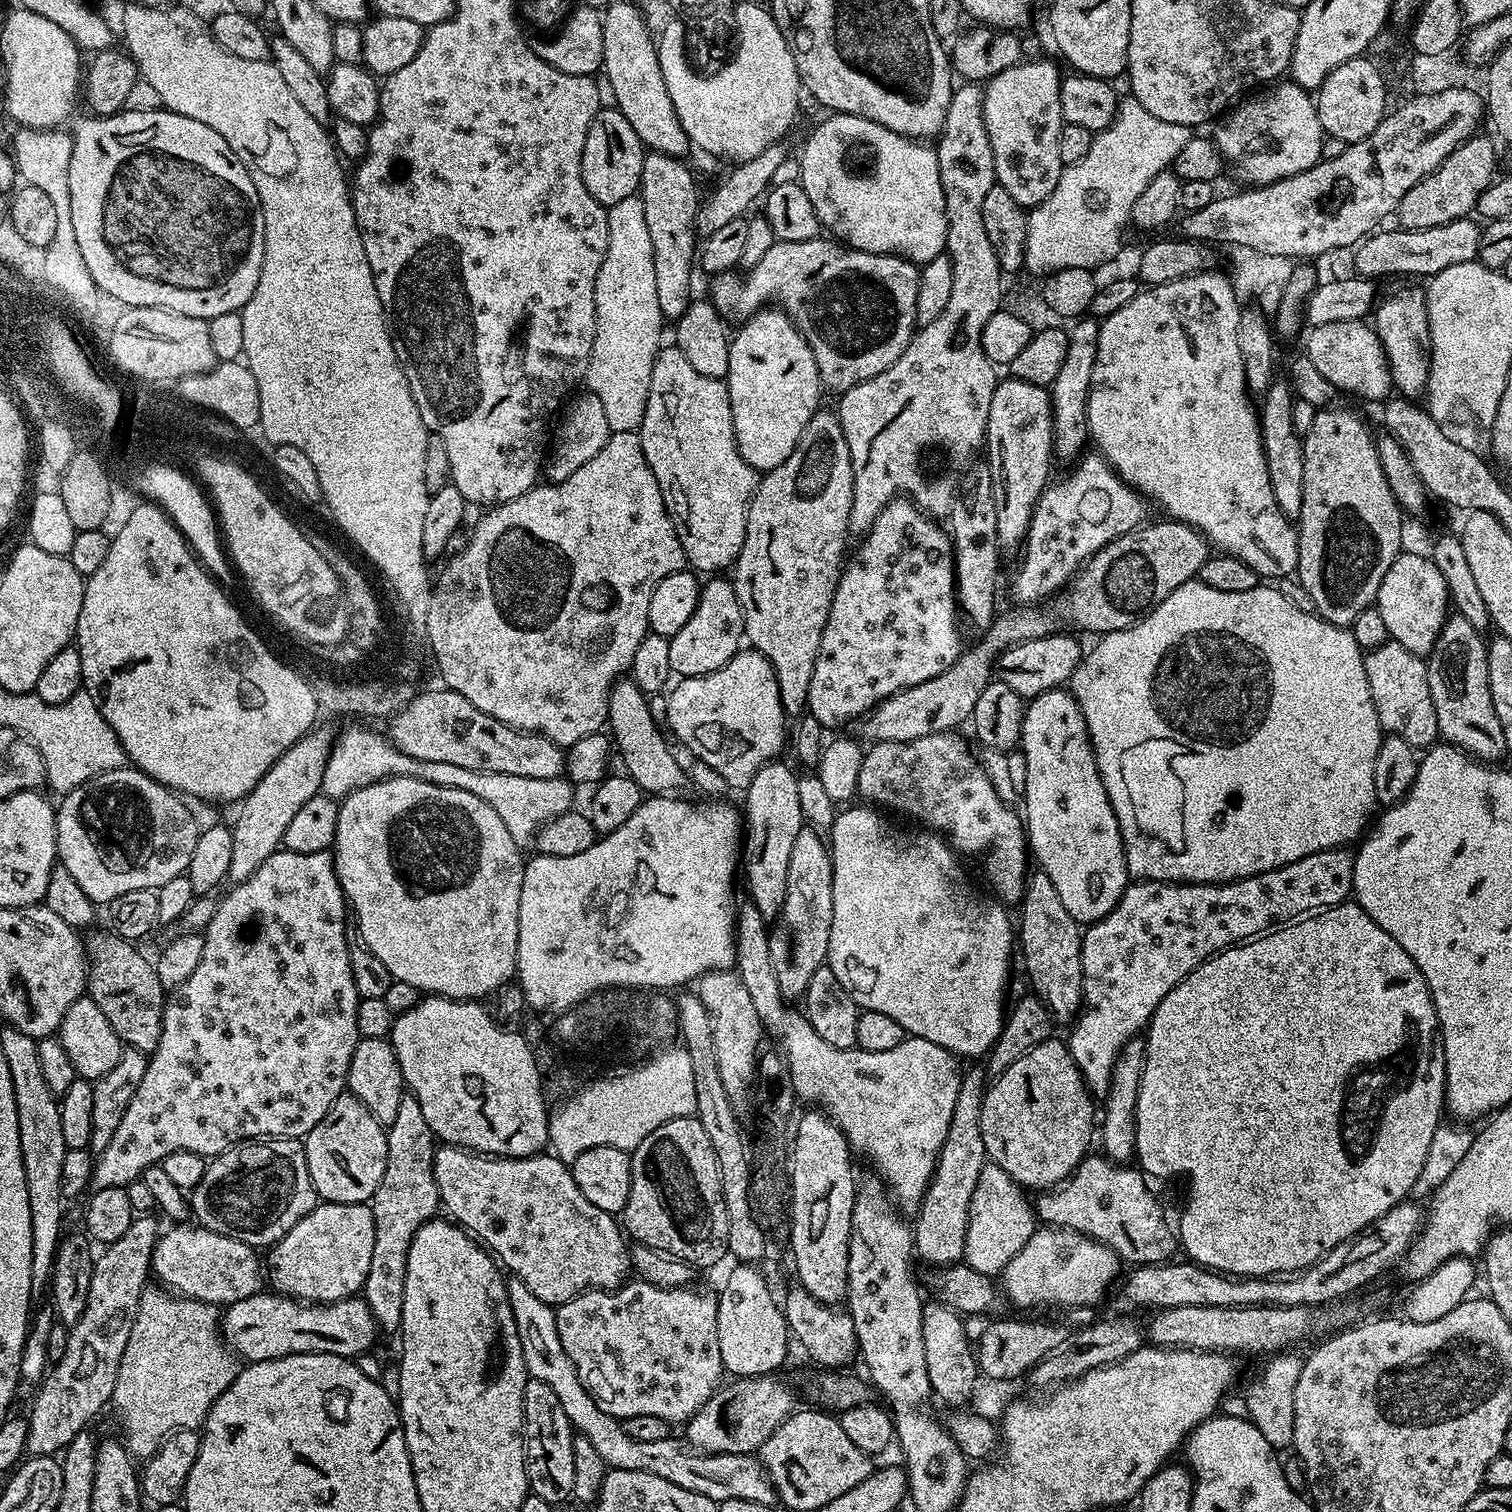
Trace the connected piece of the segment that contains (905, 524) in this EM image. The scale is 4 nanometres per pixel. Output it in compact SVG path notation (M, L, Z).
M897 498L890 501L885 508L874 518L868 532L863 533L860 545L856 548L856 553L851 553L850 559L845 563L841 573L840 581L834 594L834 602L830 606L828 621L822 634L822 642L818 646L818 658L814 662L814 674L810 674L810 690L808 691L807 711L825 730L840 728L843 724L848 724L851 720L859 721L867 717L868 713L882 703L886 698L906 690L910 686L918 686L918 682L926 682L930 678L938 678L942 670L954 666L962 651L960 644L960 624L958 619L958 597L956 595L956 558L952 551L952 538L947 531L939 528L937 521L926 512L921 512L911 500L907 498Z

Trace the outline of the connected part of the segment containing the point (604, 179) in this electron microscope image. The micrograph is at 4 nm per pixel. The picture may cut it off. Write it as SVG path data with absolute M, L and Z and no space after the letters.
M615 106L601 107L596 113L594 122L590 122L590 130L586 134L586 146L582 146L582 182L586 182L586 190L594 194L594 198L602 205L611 206L622 202L622 198L630 198L641 191L643 160L646 155L644 144L634 134L634 126L626 122L620 109Z

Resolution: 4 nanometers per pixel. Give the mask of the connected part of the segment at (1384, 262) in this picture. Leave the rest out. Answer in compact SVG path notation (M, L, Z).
M1472 218L1455 220L1446 222L1446 226L1430 226L1430 230L1410 230L1397 227L1396 232L1373 231L1355 245L1356 257L1353 258L1352 264L1356 268L1353 269L1365 278L1377 278L1376 276L1424 276L1424 278L1431 278L1448 266L1477 259L1481 225L1475 224L1474 221L1475 219Z

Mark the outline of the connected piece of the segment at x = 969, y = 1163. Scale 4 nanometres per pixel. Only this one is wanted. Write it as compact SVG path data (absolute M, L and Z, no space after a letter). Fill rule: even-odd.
M983 1067L972 1068L960 1078L958 1098L954 1102L954 1114L950 1118L950 1130L946 1130L946 1142L942 1142L940 1157L932 1181L924 1191L914 1219L914 1252L931 1266L959 1264L964 1258L966 1226L970 1210L970 1198L974 1196L974 1186L978 1174L984 1169L986 1153L982 1142L980 1115L986 1091L986 1072Z

